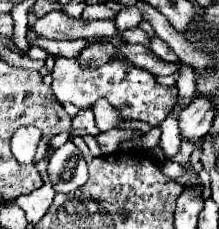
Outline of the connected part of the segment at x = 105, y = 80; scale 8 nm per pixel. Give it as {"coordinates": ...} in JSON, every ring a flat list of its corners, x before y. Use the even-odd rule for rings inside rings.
{"coordinates":[[56,57,52,79,54,79,52,81,52,91,54,91,54,95,60,103,68,101,68,103,74,103,80,109,86,109,86,107,92,107,96,99,106,97,120,111,122,119,146,121,152,127,160,125,166,119,166,115,176,105,176,97,178,97,176,87,162,87,160,83,156,83,152,73,148,73,142,67,134,67,134,65,126,63,122,57,116,57,110,63,94,69,94,71,82,69,76,63,76,59]]}

